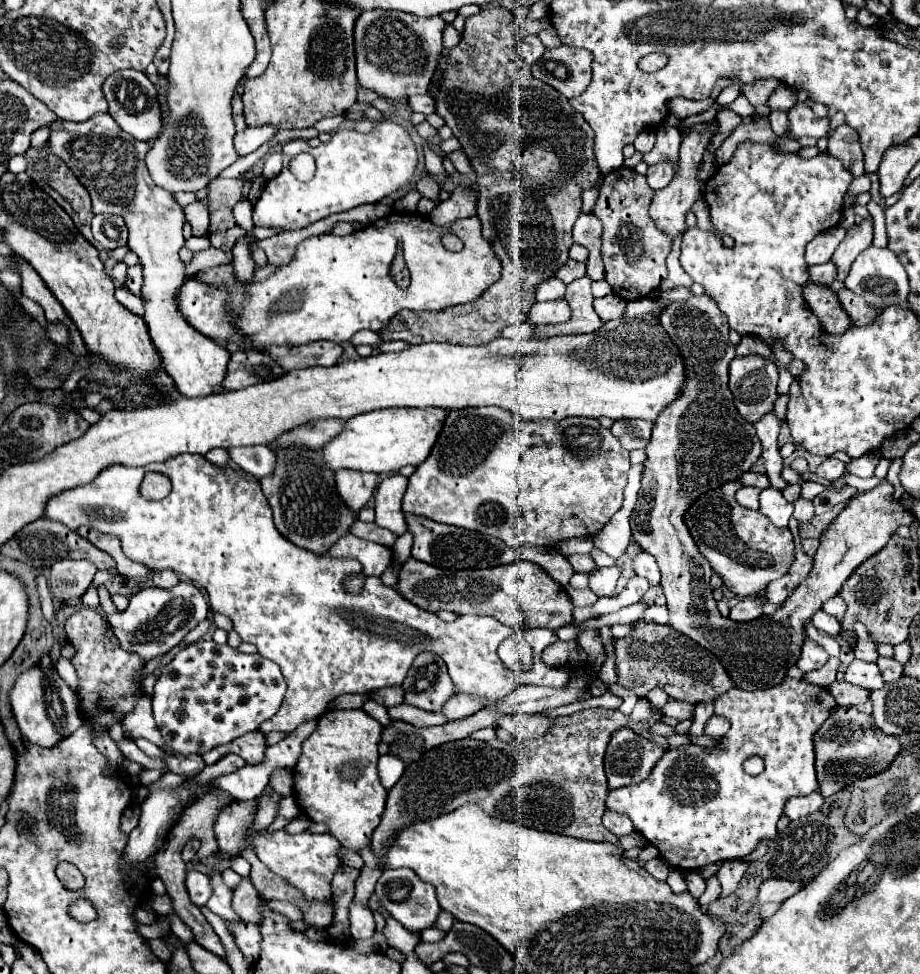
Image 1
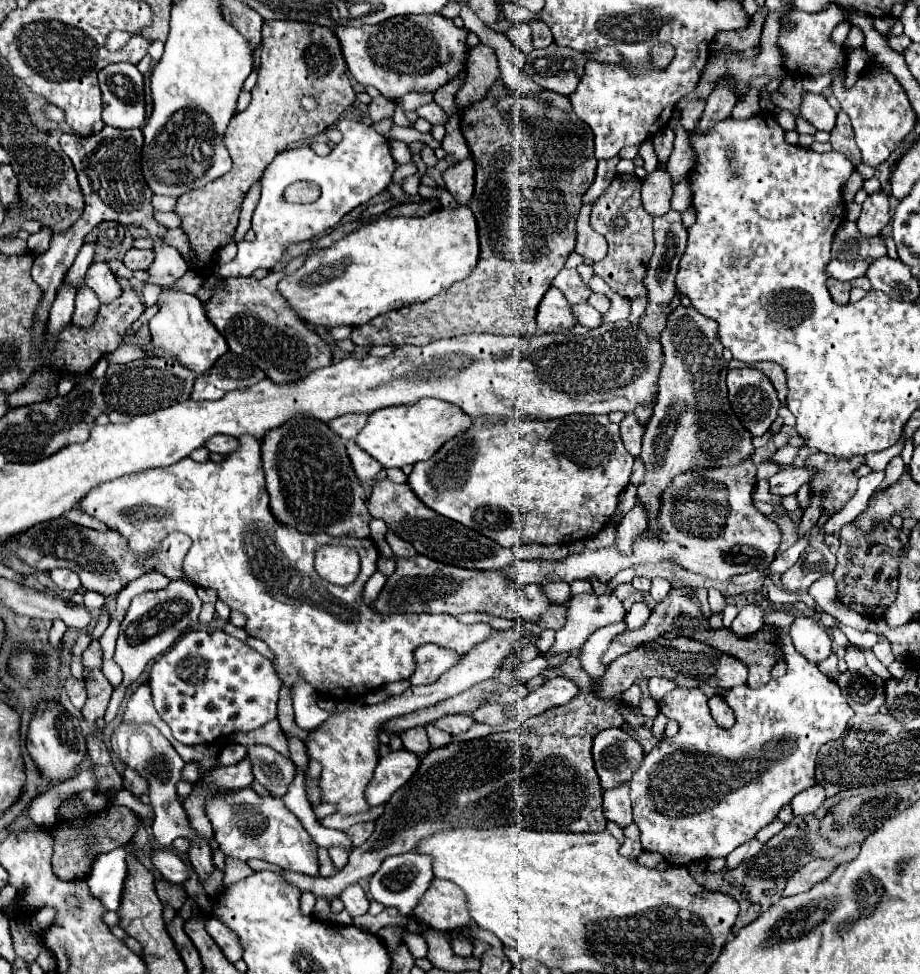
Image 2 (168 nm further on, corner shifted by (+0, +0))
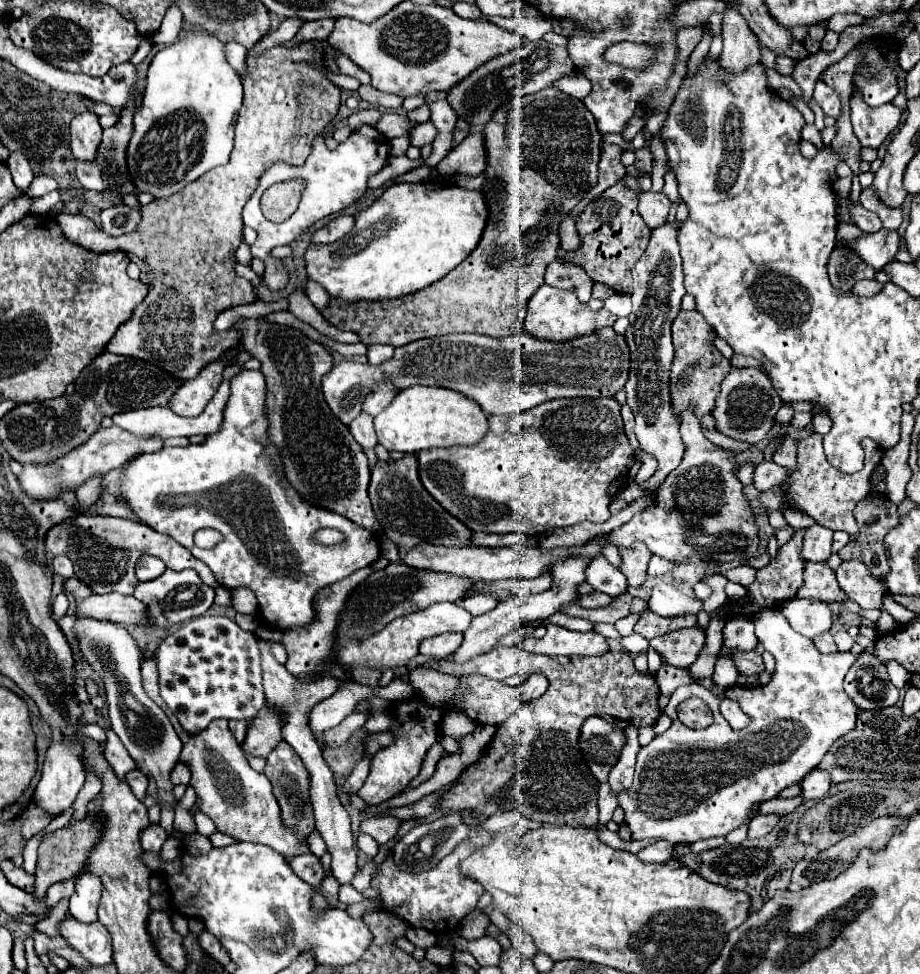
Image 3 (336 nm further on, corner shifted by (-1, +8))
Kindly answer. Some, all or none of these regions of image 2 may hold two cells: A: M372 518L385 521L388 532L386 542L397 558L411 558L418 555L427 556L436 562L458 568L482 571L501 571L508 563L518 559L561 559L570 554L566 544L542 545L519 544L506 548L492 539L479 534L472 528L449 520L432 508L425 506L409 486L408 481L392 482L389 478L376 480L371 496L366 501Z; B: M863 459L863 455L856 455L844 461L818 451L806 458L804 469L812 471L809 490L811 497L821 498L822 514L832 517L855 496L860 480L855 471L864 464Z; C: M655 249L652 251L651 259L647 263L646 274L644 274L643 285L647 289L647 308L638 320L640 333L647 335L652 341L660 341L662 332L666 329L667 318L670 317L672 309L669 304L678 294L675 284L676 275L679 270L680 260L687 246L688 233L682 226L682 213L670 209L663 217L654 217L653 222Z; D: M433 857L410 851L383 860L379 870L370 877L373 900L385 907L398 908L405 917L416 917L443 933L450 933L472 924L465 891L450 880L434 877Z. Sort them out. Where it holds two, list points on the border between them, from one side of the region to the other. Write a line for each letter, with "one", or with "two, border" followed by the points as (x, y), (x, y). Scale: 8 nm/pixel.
A: two, border (388, 531), (391, 530), (402, 539), (408, 541), (418, 554)
B: one
C: one
D: two, border (434, 877), (412, 909), (412, 916)

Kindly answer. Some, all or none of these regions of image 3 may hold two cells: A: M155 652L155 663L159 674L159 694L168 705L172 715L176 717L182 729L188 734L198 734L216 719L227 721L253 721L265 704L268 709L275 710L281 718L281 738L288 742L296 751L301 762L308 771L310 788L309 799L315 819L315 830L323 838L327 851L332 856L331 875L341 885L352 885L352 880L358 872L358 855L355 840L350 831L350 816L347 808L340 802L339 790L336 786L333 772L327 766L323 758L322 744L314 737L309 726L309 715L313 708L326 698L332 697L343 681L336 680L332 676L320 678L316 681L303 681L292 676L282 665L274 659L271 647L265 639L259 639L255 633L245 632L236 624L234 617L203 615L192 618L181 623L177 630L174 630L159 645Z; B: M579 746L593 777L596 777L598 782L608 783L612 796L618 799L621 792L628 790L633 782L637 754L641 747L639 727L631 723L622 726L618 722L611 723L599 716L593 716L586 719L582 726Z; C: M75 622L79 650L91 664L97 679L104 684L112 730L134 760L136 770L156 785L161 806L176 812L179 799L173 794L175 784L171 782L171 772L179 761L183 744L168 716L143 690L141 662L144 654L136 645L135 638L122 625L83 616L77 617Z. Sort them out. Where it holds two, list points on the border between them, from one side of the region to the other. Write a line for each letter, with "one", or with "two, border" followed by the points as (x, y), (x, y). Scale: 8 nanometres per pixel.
A: two, border (259, 639), (258, 648), (260, 652), (262, 685), (266, 703)
B: two, border (623, 726), (622, 730), (626, 740), (609, 770), (607, 782)
C: one

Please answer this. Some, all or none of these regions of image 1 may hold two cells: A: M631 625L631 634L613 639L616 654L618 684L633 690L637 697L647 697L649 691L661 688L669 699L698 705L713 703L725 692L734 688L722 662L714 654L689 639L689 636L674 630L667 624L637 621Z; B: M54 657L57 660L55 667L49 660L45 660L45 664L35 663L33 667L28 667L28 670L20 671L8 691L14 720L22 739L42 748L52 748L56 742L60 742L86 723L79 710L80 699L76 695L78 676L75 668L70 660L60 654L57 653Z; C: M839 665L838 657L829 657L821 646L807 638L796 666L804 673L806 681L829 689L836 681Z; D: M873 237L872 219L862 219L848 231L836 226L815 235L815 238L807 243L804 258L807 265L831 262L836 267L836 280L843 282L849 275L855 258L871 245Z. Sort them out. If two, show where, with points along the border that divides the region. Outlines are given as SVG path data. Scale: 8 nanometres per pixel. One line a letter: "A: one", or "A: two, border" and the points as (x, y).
A: one
B: two, border (55, 667), (54, 669), (58, 675), (75, 691)
C: two, border (829, 657), (821, 667), (804, 673)
D: two, border (846, 231), (842, 240), (831, 254), (830, 261)

